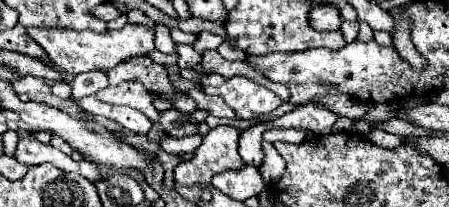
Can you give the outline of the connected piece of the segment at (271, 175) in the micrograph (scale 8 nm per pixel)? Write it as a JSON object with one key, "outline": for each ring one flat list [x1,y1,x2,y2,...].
{"outline":[[264,141,262,143,262,149,264,149,266,159,264,159,262,167,260,167,260,175,266,181,266,185,272,185,272,181,276,181,278,177,282,177,282,173,286,169,286,163,282,161,282,157,278,155,278,151,274,149,272,143,266,143]]}

